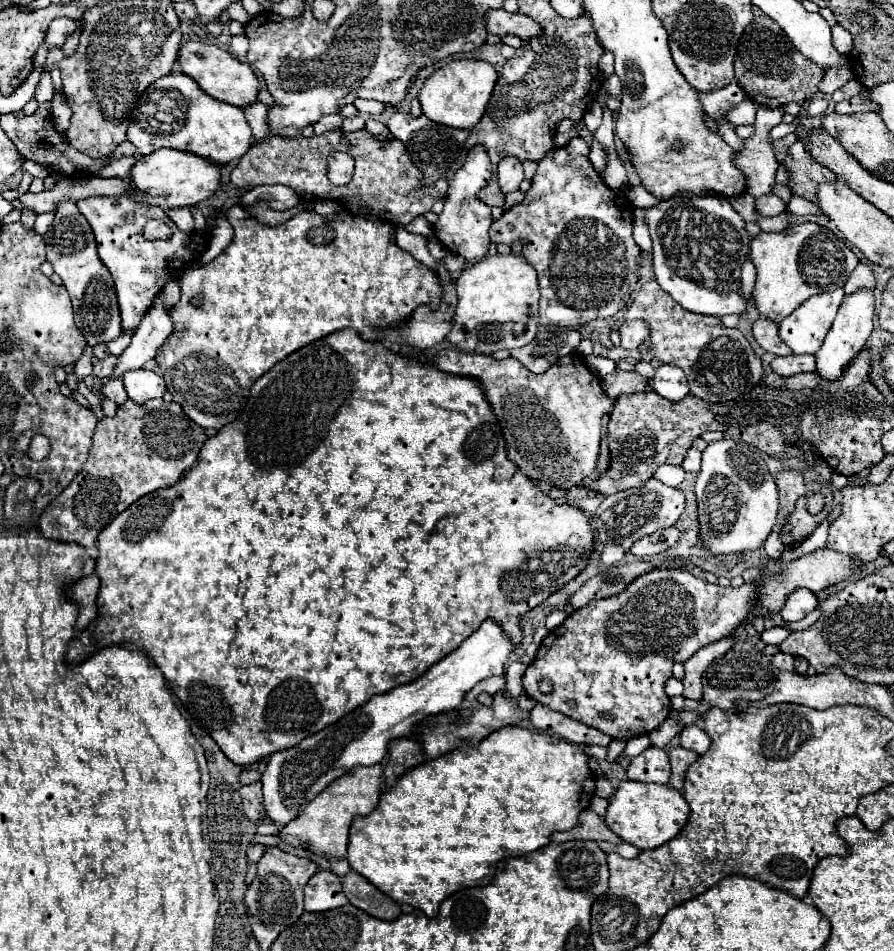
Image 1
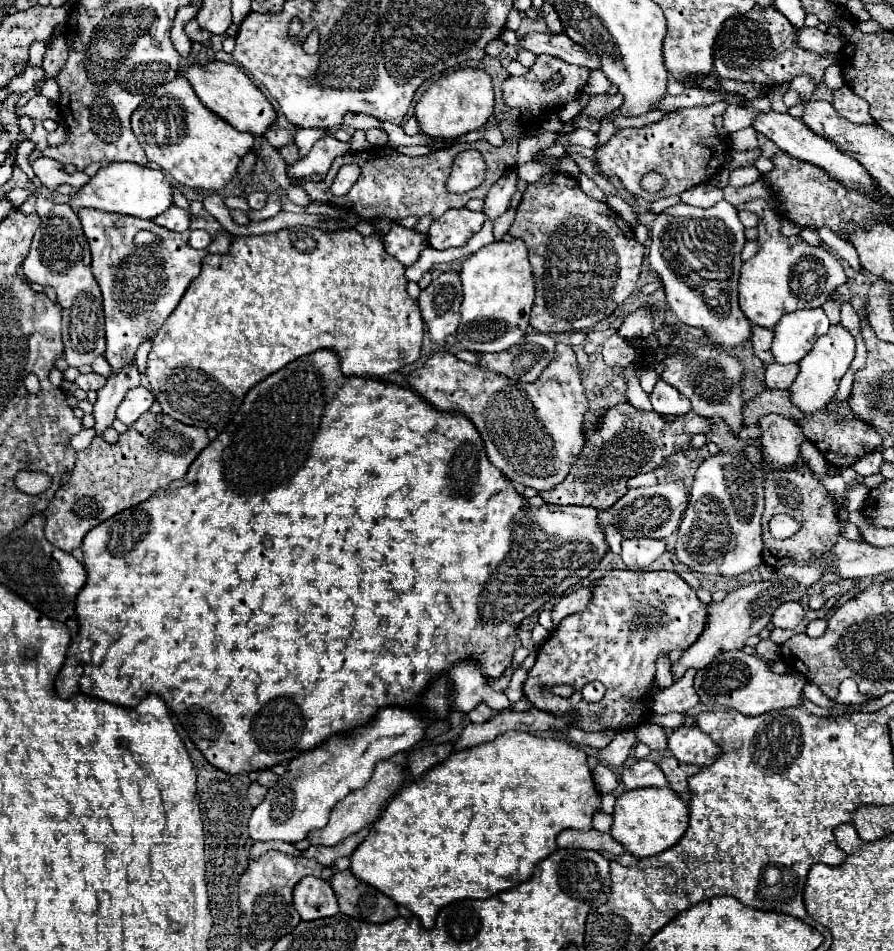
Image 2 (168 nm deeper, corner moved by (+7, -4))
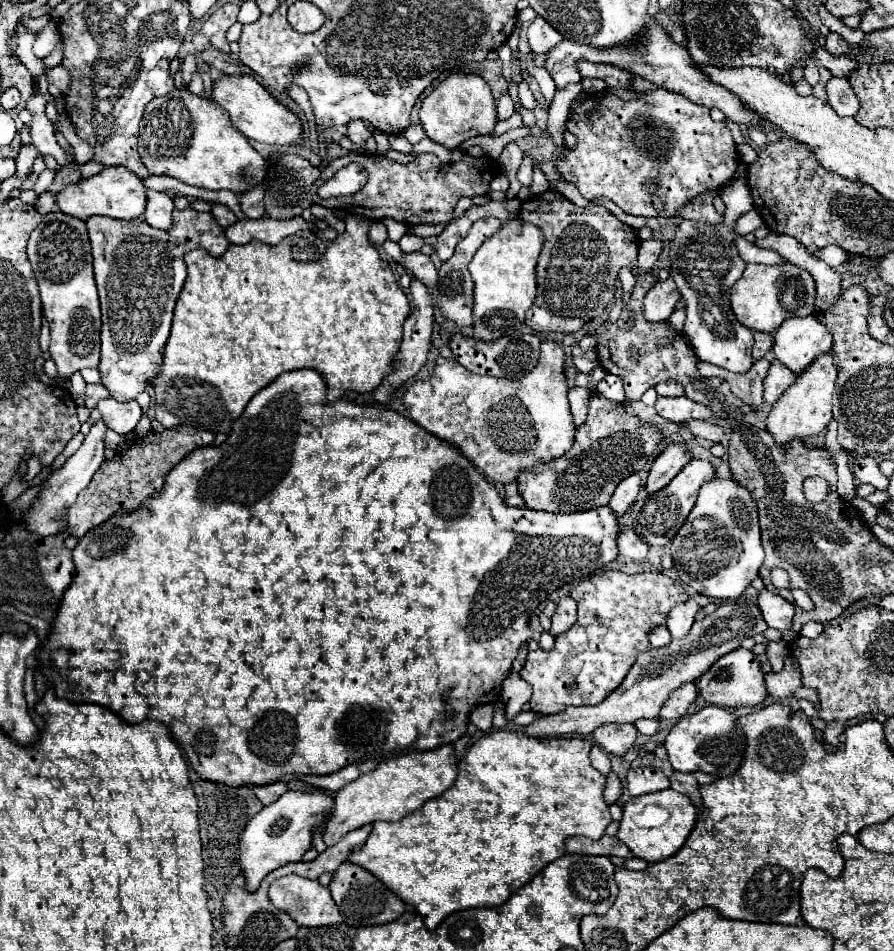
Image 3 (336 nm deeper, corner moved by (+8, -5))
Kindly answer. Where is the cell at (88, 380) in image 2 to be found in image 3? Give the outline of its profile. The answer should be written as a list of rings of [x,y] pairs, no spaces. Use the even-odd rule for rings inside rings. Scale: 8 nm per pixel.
[[[94,383],[94,385],[86,385],[86,403],[96,405],[100,399],[108,397],[110,391],[102,385],[102,383]]]

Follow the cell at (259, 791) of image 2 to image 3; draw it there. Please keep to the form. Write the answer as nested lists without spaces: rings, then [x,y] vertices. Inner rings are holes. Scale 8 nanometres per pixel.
[[[276,781],[276,783],[254,787],[254,793],[256,793],[256,797],[260,799],[262,805],[268,805],[268,803],[276,801],[284,791],[286,791],[286,783],[284,781]]]

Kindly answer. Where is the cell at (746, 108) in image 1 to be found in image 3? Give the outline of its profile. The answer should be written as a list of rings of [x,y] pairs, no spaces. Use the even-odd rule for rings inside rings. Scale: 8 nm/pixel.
[[[660,87],[636,101],[622,101],[610,91],[576,99],[570,105],[568,131],[578,137],[578,145],[556,159],[562,177],[574,183],[588,201],[602,195],[630,215],[676,215],[678,207],[696,195],[728,185],[738,163],[726,121],[712,121],[708,107]],[[650,177],[660,181],[658,195],[664,203],[660,211],[648,197],[642,197],[642,181]]]

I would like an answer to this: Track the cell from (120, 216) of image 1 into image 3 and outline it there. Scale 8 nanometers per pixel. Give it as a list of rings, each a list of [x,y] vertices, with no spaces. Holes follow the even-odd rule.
[[[194,209],[174,211],[170,231],[154,229],[140,219],[122,221],[100,215],[88,219],[86,225],[102,307],[102,357],[98,369],[110,395],[116,401],[130,401],[160,371],[172,311],[186,279],[184,255],[194,249],[206,249],[218,257],[230,247],[230,241],[212,213],[198,213]]]

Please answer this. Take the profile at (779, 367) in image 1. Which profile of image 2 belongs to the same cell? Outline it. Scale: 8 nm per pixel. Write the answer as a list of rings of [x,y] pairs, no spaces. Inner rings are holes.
[[[769,364],[765,368],[765,384],[769,390],[787,390],[793,380],[797,378],[799,366],[797,364]]]

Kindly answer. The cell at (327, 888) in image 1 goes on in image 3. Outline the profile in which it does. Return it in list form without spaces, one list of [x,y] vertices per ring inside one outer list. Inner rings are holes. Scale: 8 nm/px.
[[[288,875],[270,885],[268,897],[276,907],[292,915],[298,925],[320,927],[342,921],[342,915],[332,901],[332,895],[318,881]]]

